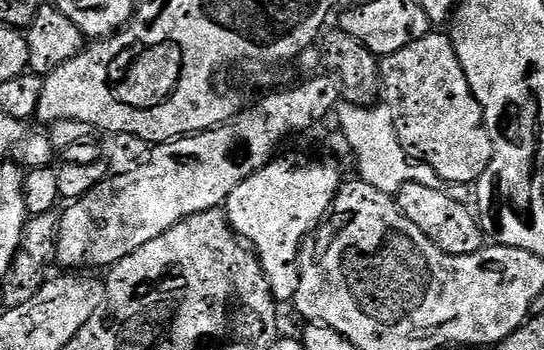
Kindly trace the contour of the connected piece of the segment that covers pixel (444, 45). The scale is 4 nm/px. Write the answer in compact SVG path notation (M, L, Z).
M433 33L406 45L406 49L398 49L398 53L383 56L380 81L383 98L388 98L385 99L387 106L392 108L398 141L408 158L430 165L442 181L475 185L492 160L492 142L484 124L482 105L478 105L470 81L466 81L466 73L462 73L462 61L458 61L458 53L454 53L451 38L447 34Z

